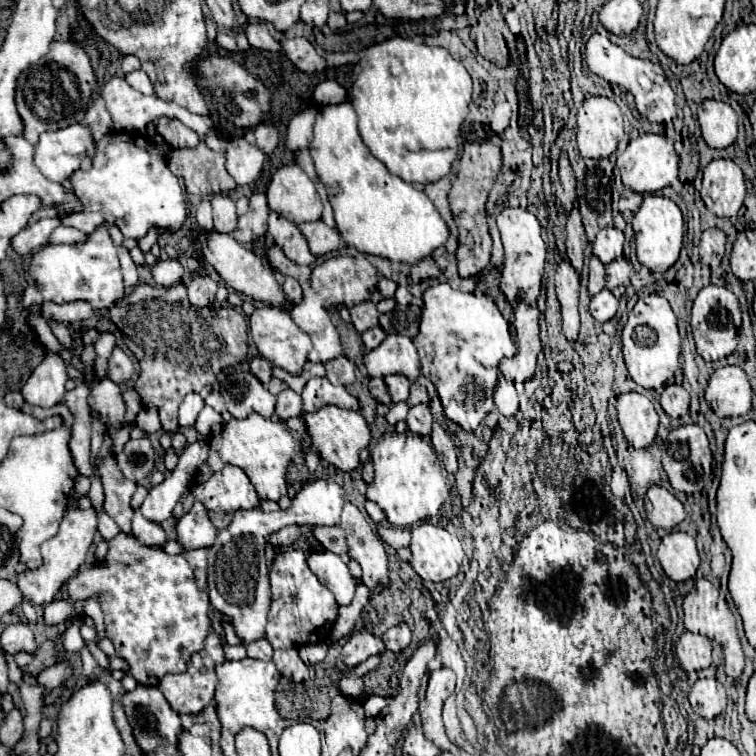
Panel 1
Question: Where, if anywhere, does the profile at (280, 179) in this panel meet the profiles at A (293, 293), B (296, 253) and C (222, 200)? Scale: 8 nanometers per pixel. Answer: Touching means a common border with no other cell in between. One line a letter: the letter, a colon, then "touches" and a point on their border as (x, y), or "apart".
A: apart
B: touches (284, 217)
C: apart

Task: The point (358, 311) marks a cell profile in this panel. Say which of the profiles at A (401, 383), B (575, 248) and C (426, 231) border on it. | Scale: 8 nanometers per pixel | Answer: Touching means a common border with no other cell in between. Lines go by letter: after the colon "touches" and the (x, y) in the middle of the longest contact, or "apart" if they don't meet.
A: apart
B: apart
C: apart

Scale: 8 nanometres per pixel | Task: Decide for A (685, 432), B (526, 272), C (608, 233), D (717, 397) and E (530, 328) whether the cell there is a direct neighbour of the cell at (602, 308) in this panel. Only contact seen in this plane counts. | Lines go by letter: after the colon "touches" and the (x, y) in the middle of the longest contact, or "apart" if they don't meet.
A: apart
B: apart
C: apart
D: apart
E: apart

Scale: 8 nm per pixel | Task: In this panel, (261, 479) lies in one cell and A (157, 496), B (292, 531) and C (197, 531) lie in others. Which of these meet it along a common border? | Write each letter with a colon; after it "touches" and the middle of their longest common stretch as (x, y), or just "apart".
A: touches (204, 461)
B: apart
C: apart

